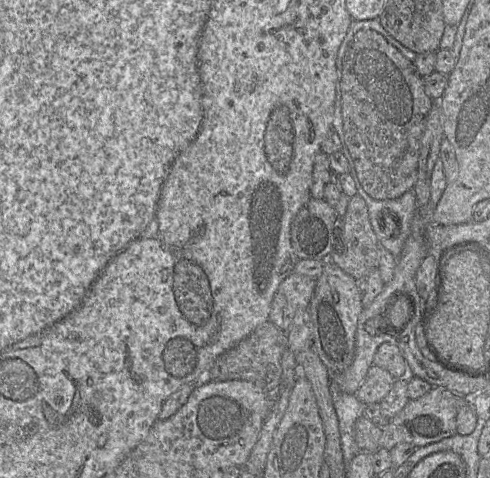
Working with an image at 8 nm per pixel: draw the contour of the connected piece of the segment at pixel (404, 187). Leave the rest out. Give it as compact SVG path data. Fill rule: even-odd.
M359 30L347 47L343 59L342 118L346 145L365 192L375 200L396 199L413 189L417 180L421 136L433 106L424 90L423 77L414 63L380 33Z

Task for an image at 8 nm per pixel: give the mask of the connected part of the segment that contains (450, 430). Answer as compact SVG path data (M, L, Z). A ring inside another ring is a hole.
M432 387L420 398L409 400L391 420L383 420L379 448L391 450L399 443L411 443L422 447L456 434L456 416L459 407L468 402L464 396L443 387Z

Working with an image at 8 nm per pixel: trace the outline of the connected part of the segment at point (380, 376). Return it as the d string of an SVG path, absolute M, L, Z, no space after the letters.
M372 365L355 396L363 404L380 403L396 379L385 369Z

